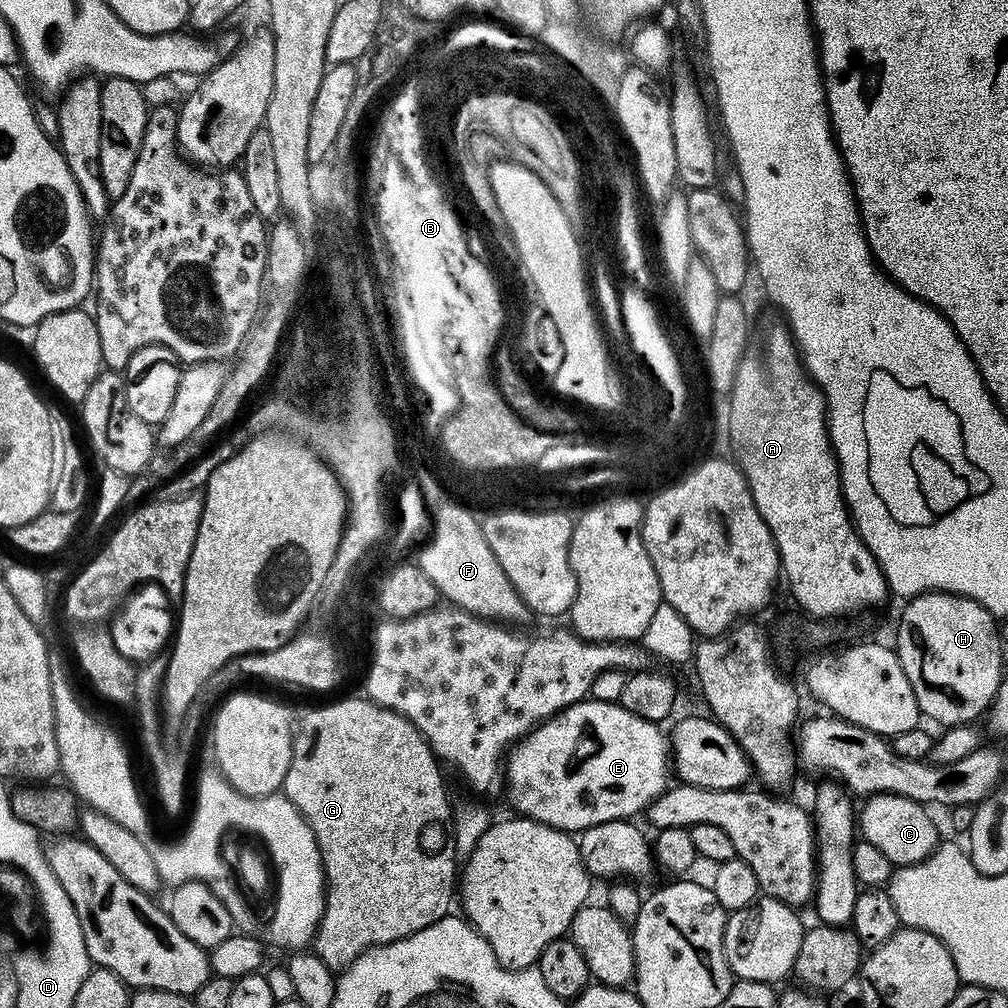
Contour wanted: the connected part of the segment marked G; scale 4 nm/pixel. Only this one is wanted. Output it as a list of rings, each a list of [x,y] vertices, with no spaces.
[[[336,700],[333,704],[324,704],[304,717],[299,717],[298,727],[292,741],[292,761],[282,785],[283,795],[306,818],[310,830],[314,830],[316,845],[320,851],[320,861],[324,867],[324,913],[316,928],[314,951],[333,970],[343,970],[356,957],[362,955],[368,948],[378,948],[395,940],[404,940],[410,934],[418,934],[418,930],[426,930],[426,926],[436,924],[443,916],[453,911],[454,893],[458,888],[458,857],[456,844],[452,840],[451,822],[454,815],[453,805],[448,805],[448,792],[444,789],[444,776],[440,773],[441,761],[432,753],[432,747],[424,741],[424,735],[415,728],[404,716],[399,716],[394,710],[384,708],[373,700]]]

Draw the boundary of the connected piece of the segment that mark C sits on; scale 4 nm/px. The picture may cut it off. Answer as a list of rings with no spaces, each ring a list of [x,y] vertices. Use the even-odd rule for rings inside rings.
[[[880,793],[869,796],[858,812],[858,828],[863,841],[878,848],[892,865],[901,867],[924,861],[940,843],[938,830],[925,805],[902,795]]]

